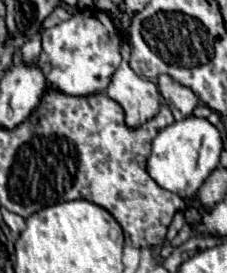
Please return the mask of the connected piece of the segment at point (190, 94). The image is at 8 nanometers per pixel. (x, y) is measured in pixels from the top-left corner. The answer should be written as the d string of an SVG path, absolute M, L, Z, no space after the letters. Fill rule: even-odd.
M160 75L158 77L158 89L160 89L164 101L168 103L168 107L176 115L180 113L182 117L188 117L188 115L192 115L194 107L198 105L196 93L190 87L174 81L170 75Z

